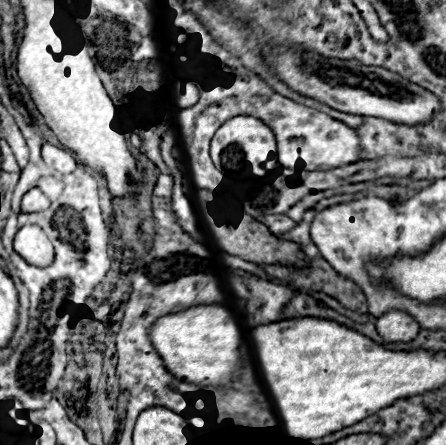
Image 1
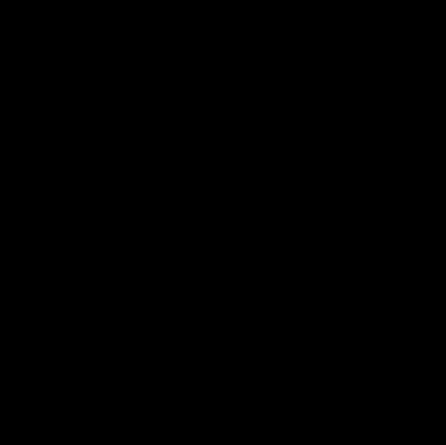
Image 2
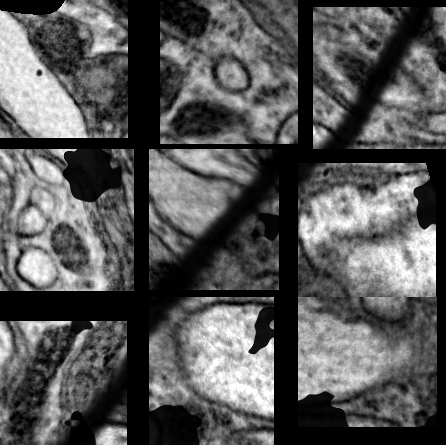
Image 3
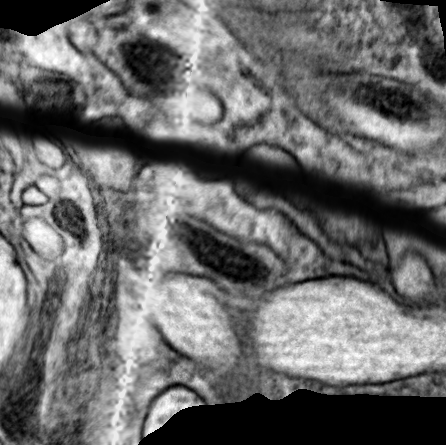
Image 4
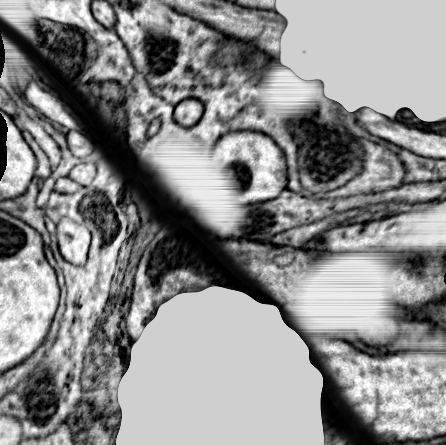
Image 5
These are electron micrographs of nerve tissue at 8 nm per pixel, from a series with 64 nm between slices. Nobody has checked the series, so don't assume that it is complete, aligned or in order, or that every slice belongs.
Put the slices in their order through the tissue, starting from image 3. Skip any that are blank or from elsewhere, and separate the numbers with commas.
3, 1, 4, 5

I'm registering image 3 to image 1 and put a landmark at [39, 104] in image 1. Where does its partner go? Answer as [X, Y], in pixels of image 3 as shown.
[5, 107]

